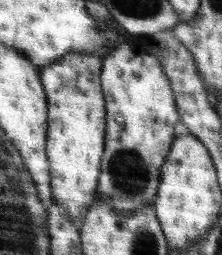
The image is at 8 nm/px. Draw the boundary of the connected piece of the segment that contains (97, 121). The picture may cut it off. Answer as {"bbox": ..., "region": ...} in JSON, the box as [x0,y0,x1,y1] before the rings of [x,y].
{"bbox":[42,52,108,226],"region":[[[72,52],[42,68],[49,93],[49,161],[52,166],[55,201],[82,226],[98,195],[100,159],[108,136],[107,106],[101,86],[104,54]]]}

